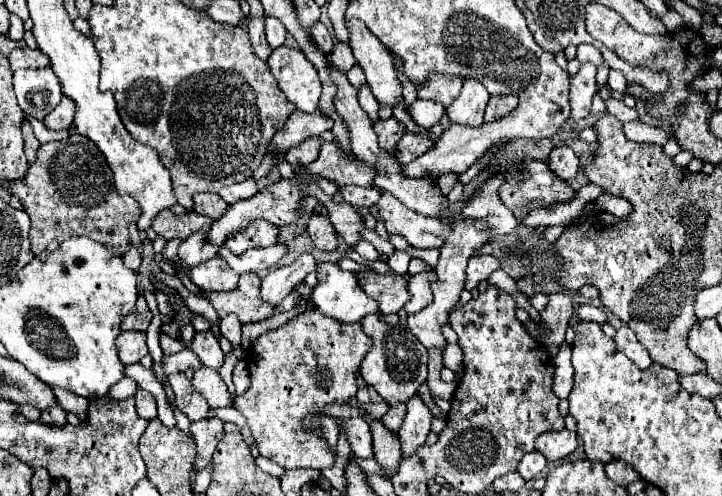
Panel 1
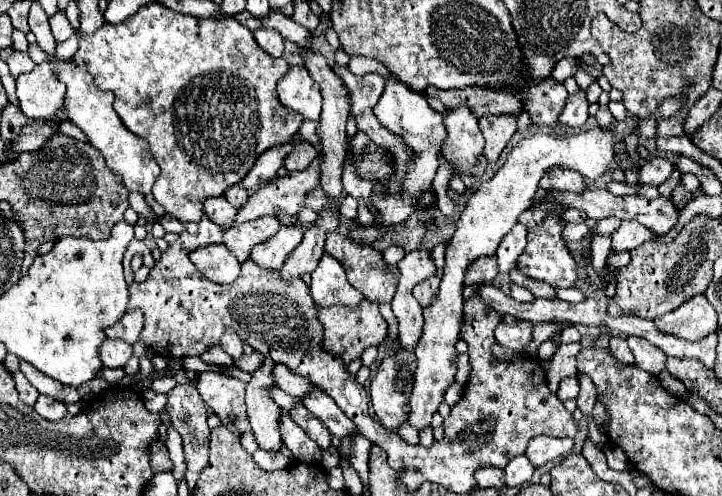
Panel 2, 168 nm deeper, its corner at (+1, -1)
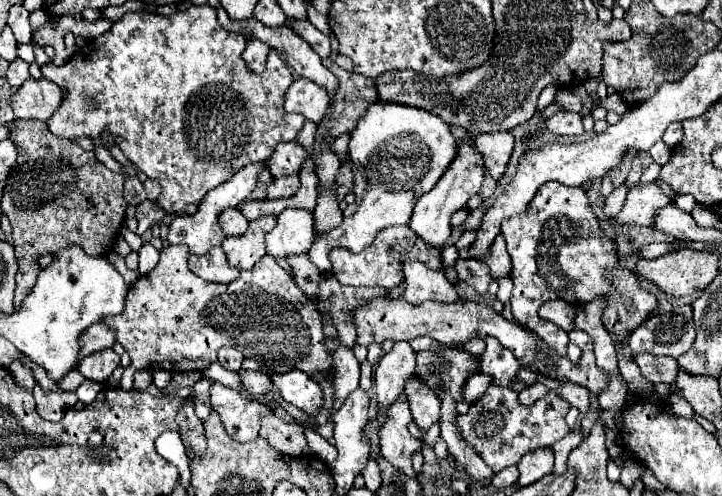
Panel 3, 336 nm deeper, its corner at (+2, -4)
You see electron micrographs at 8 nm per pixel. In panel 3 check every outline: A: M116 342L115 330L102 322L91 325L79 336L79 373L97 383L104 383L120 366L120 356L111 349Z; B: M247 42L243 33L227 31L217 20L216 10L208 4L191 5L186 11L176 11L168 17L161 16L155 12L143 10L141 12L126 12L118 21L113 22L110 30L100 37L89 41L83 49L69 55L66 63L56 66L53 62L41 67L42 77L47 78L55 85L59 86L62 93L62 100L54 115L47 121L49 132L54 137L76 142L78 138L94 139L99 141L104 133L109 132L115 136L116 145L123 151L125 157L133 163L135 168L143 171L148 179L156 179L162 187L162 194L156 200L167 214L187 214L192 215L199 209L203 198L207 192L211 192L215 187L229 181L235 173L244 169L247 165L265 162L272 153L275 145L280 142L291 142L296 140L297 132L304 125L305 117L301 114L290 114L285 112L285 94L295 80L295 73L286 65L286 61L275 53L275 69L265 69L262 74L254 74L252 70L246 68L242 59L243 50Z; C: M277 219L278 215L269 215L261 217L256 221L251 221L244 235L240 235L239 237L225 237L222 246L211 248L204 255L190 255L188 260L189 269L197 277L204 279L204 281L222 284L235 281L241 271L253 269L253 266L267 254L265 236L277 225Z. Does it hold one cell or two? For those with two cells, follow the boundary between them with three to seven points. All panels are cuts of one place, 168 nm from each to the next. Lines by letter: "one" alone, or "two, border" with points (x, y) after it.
A: two, border (110, 348), (103, 348), (79, 359)
B: one
C: two, border (222, 246), (221, 248), (227, 262), (239, 272)

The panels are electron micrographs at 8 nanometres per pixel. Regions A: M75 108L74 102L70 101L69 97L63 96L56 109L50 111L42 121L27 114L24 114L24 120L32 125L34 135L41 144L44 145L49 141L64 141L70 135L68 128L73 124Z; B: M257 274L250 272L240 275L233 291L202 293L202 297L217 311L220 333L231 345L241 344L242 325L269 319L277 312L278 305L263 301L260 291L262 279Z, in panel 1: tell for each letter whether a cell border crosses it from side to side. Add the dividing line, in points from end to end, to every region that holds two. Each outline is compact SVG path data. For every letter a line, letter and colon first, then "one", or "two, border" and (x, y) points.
A: two, border (42, 121), (47, 128), (67, 130)
B: two, border (220, 320), (232, 313), (242, 324)

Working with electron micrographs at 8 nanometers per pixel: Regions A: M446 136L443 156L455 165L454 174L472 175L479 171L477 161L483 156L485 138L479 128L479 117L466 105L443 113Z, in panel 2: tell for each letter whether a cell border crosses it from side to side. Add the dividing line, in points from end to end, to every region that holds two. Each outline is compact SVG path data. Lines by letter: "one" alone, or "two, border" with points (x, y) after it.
A: one

